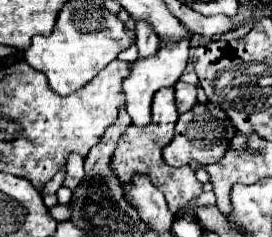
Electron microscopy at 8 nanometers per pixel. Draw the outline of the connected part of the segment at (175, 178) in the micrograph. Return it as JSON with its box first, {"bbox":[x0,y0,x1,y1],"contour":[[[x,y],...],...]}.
{"bbox":[111,87,203,215],"contour":[[[171,87],[159,89],[155,93],[153,107],[151,107],[151,123],[147,127],[129,125],[117,143],[115,155],[111,155],[111,169],[115,171],[115,177],[119,179],[121,187],[127,187],[127,183],[131,183],[131,179],[135,175],[147,175],[151,179],[151,183],[159,191],[163,191],[169,211],[173,215],[177,215],[181,209],[193,205],[195,199],[203,193],[203,183],[197,179],[195,171],[189,165],[179,168],[171,167],[161,157],[163,147],[173,139],[173,129],[175,129],[177,117],[179,117],[179,113],[175,107],[175,91]]]}

